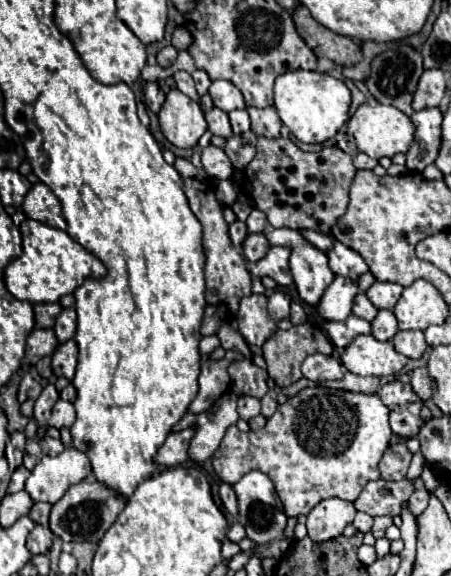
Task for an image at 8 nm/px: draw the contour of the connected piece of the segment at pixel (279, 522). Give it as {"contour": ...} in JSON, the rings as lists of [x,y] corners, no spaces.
{"contour":[[[251,470],[239,482],[233,484],[233,490],[235,490],[237,500],[239,500],[239,518],[237,520],[245,526],[247,536],[255,544],[267,544],[275,538],[281,538],[283,528],[287,524],[287,516],[283,512],[283,506],[279,506],[279,496],[275,492],[275,486],[273,486],[271,478],[263,472]]]}

